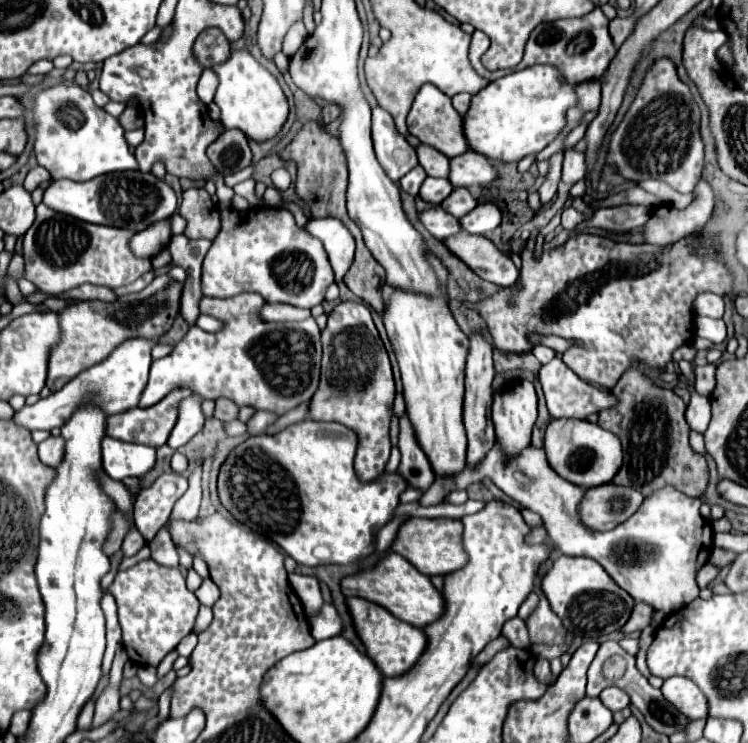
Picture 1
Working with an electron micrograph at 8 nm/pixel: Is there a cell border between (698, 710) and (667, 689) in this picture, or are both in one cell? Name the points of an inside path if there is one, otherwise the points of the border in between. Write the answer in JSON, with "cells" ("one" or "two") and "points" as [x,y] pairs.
{"cells":"one","points":[[684,702]]}

